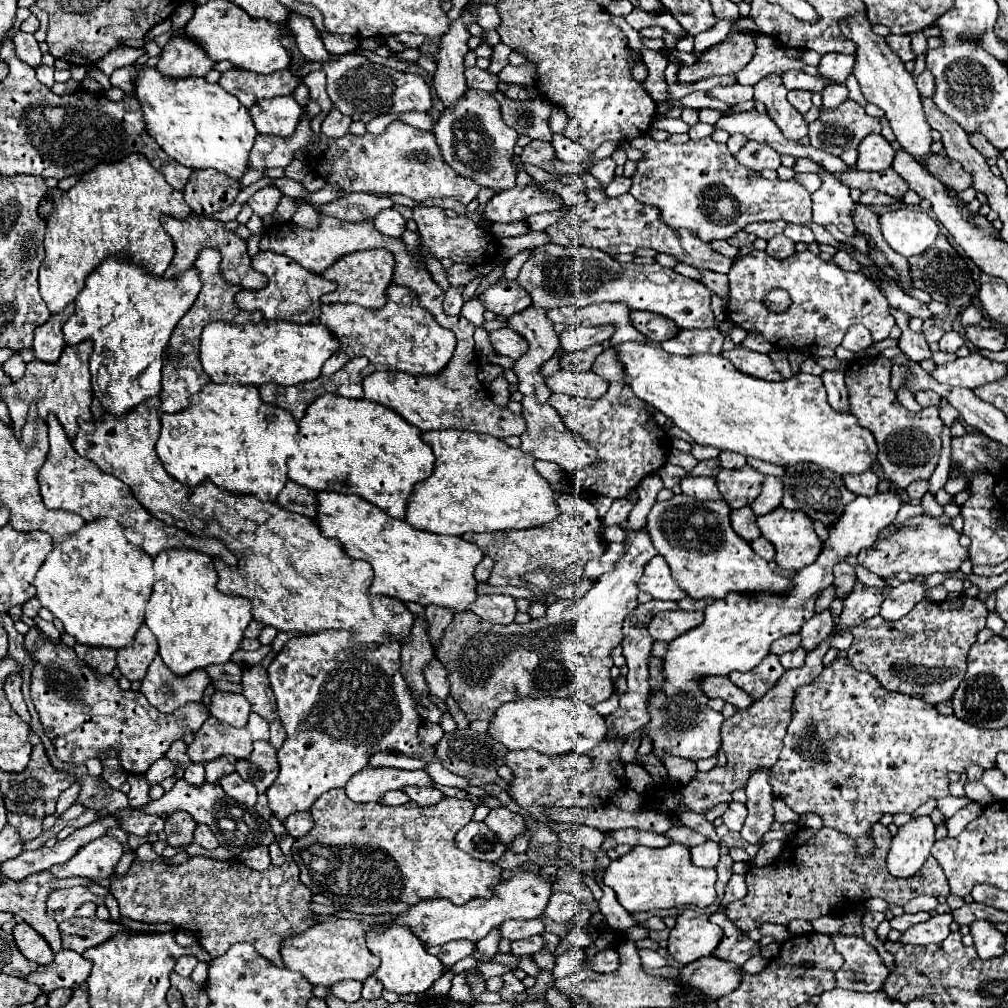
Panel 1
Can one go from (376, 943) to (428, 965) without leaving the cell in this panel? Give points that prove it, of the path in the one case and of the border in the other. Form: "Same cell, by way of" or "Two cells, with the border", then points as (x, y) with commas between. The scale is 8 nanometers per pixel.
Same cell, by way of (401, 962)

